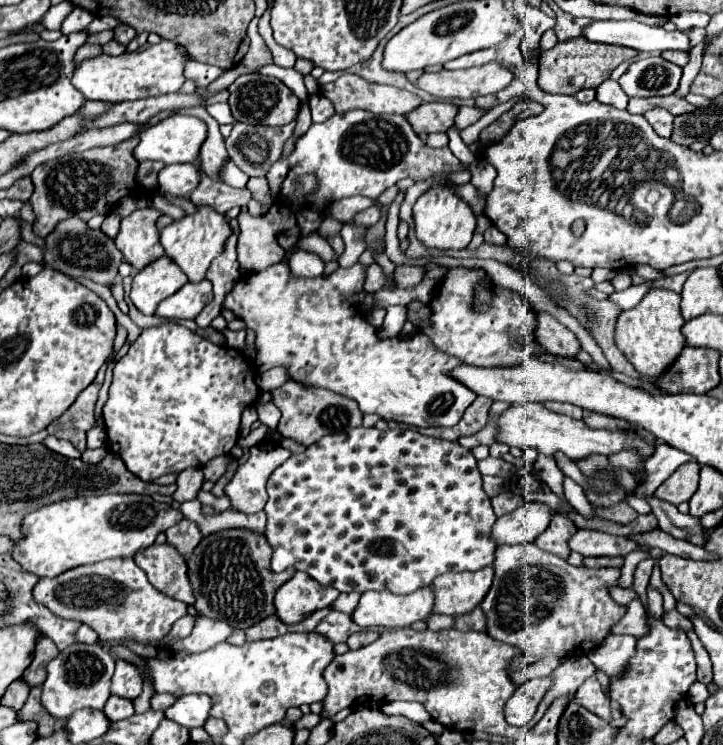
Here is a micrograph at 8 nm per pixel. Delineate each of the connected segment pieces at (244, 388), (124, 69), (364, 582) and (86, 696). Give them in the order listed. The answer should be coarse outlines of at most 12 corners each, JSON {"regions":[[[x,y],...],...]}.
{"regions":[[[176,322],[114,366],[108,450],[144,482],[230,454],[260,398]],[[174,42],[84,60],[86,100],[178,92],[186,56]],[[324,436],[268,480],[272,570],[410,594],[492,566],[476,458]],[[70,644],[46,664],[42,706],[52,718],[102,710],[114,658]]]}

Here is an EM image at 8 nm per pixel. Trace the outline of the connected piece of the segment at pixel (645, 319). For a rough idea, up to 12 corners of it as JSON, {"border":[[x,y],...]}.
{"border":[[650,290],[616,322],[616,346],[644,378],[684,348],[680,294]]}

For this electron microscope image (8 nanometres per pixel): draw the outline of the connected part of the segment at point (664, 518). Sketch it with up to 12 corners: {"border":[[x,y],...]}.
{"border":[[646,498],[658,528],[696,546],[706,544],[698,518],[680,514],[676,506]]}

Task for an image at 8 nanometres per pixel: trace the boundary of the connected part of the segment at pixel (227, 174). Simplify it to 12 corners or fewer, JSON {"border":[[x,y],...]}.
{"border":[[232,164],[222,168],[224,180],[232,188],[246,188],[248,176]]}

